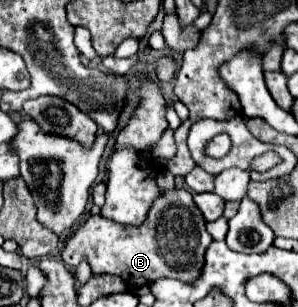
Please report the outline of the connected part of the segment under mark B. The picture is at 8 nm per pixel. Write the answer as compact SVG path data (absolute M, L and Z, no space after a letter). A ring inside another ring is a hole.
M169 190L157 196L149 216L141 226L117 224L105 216L89 216L89 220L69 238L63 250L63 262L77 266L83 258L89 260L91 270L97 274L109 272L127 282L127 288L139 288L159 278L177 278L191 282L199 276L203 256L211 236L205 230L205 218L195 206L187 190Z

